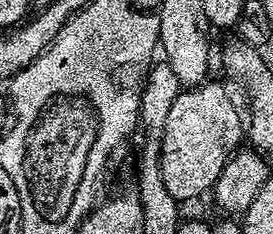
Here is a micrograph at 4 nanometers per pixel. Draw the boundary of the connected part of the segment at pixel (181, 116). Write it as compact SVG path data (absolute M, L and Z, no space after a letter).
M210 79L197 87L186 87L179 91L176 99L172 99L168 119L164 119L164 135L160 143L160 175L163 176L164 187L168 187L172 199L186 203L186 201L196 200L201 193L209 194L220 179L224 167L238 152L243 141L243 114L242 117L238 114L229 91L220 82Z

